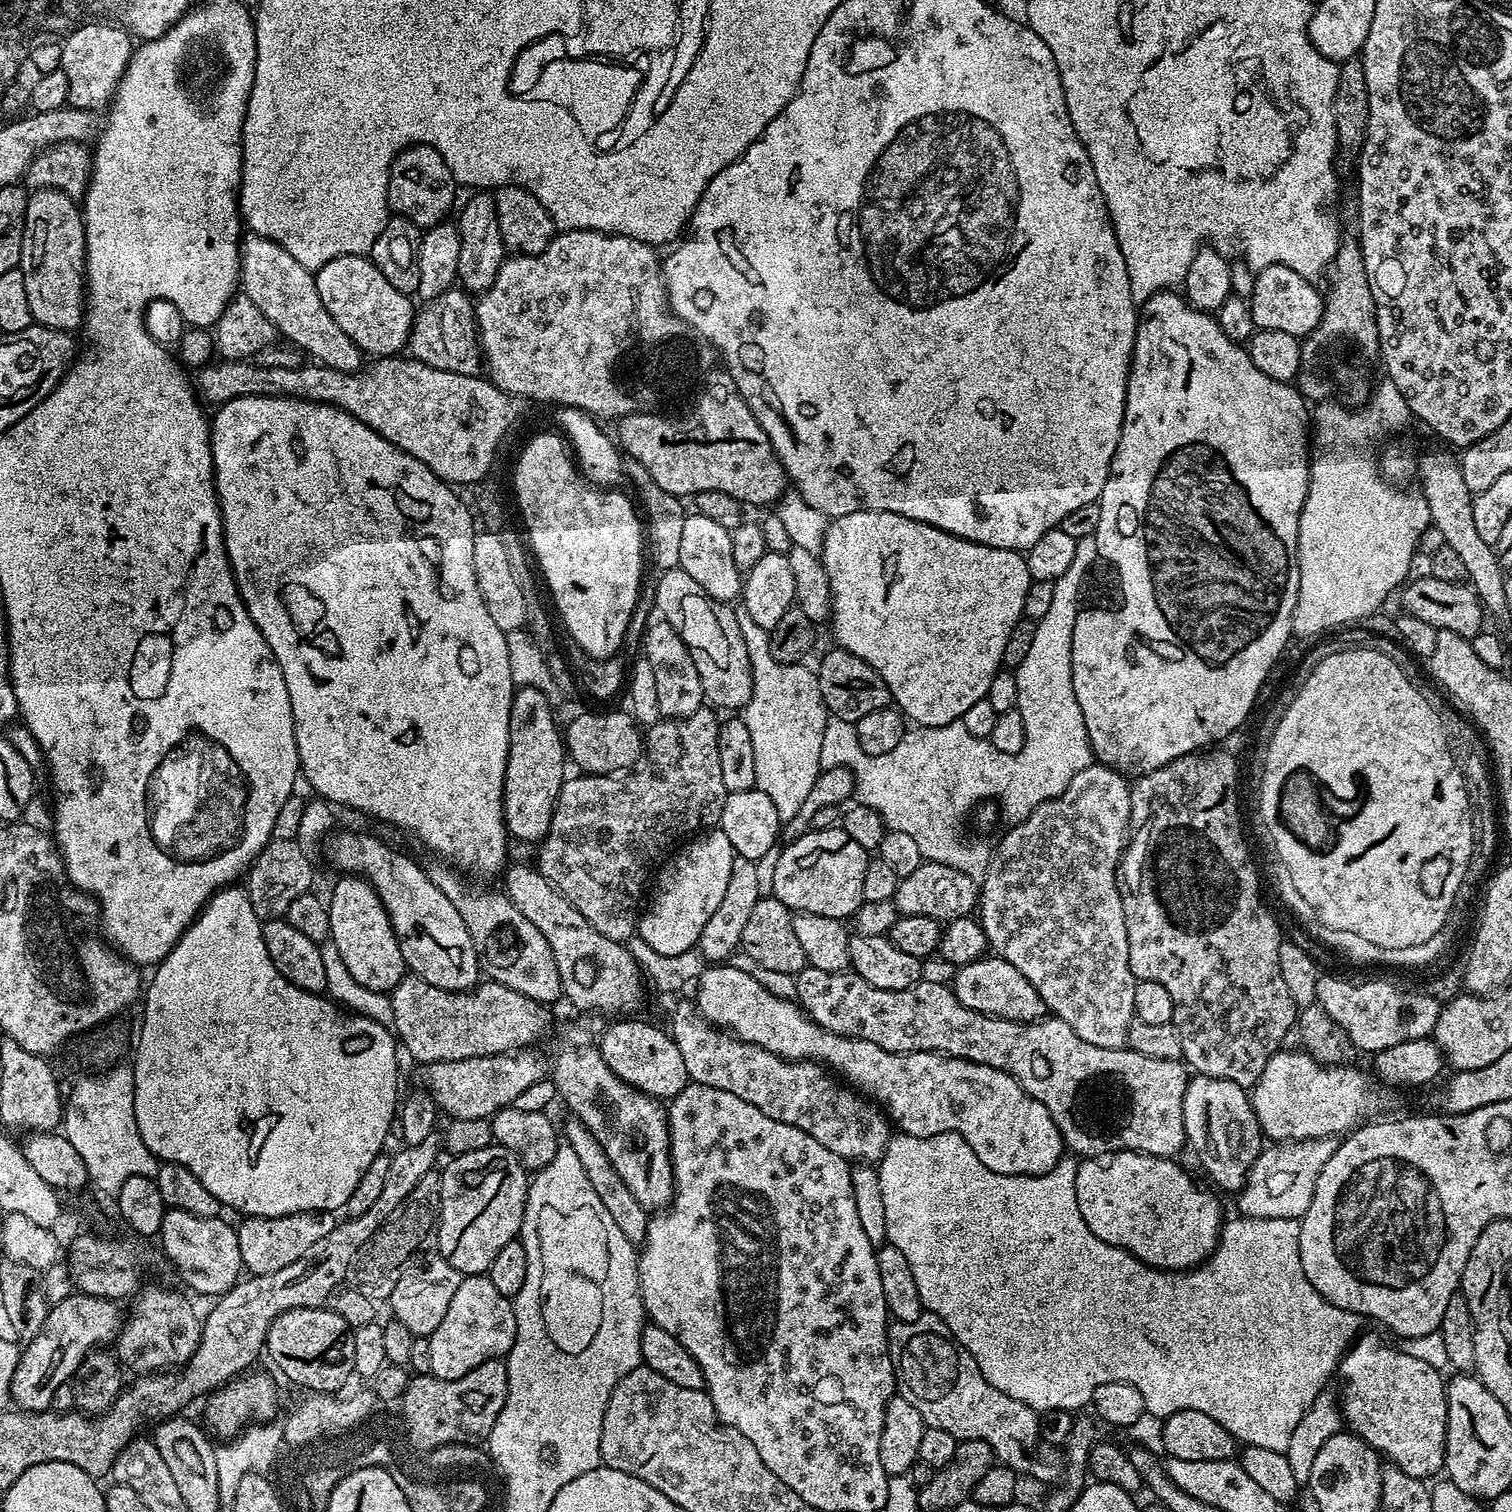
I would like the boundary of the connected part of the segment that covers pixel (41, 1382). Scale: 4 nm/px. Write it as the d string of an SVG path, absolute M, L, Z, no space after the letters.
M78 1291L51 1305L43 1330L23 1345L20 1361L14 1370L11 1403L21 1412L49 1411L63 1389L60 1387L71 1381L88 1353L97 1346L111 1345L120 1335L120 1307L117 1301L94 1298Z

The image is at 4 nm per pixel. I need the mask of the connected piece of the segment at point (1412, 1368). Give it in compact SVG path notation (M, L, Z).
M1360 1338L1349 1347L1348 1351L1344 1353L1344 1357L1340 1359L1338 1365L1338 1376L1344 1379L1344 1396L1342 1392L1342 1420L1345 1425L1356 1436L1363 1438L1367 1444L1374 1449L1375 1452L1380 1453L1381 1457L1388 1456L1395 1467L1402 1469L1406 1474L1410 1474L1414 1478L1427 1481L1428 1476L1435 1477L1437 1473L1444 1467L1444 1455L1446 1454L1446 1430L1448 1429L1448 1390L1446 1387L1445 1377L1442 1376L1441 1369L1434 1366L1427 1365L1419 1358L1412 1358L1409 1354L1401 1351L1399 1347L1394 1348L1380 1348L1380 1344L1376 1340L1364 1340Z

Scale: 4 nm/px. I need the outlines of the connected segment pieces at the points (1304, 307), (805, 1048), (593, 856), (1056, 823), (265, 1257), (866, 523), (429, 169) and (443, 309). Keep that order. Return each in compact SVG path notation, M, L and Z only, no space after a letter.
M1272 264L1259 269L1250 301L1257 329L1283 330L1301 338L1309 336L1324 313L1324 296L1314 285L1311 279L1298 274L1290 266Z
M728 962L708 966L701 973L695 988L694 1003L705 1020L727 1030L746 1044L768 1048L790 1060L811 1060L827 1066L877 1105L888 1104L887 1115L901 1132L918 1138L956 1132L966 1138L970 1150L978 1154L982 1166L1007 1176L1040 1176L1049 1172L1062 1159L1066 1145L1050 1110L1034 1099L1009 1072L994 1070L994 1066L970 1062L957 1056L945 1056L942 1052L887 1052L882 1050L882 1046L874 1046L874 1042L826 1032L811 1020L799 1003L775 997L750 974L735 969Z
M702 706L689 716L661 718L651 725L643 737L648 772L633 771L628 774L633 776L625 780L618 780L622 778L615 775L569 775L558 794L550 830L538 844L538 871L575 906L590 926L594 926L594 930L598 930L598 934L614 942L624 944L637 935L636 907L640 904L640 895L644 892L652 863L675 840L683 841L701 830L711 830L719 825L726 793L718 759L718 734L722 720L715 714L711 707Z
M1093 762L1090 766L1086 766L1086 770L1078 770L1078 774L1074 774L1074 778L1070 782L1070 786L1066 786L1066 790L1062 790L1062 794L1058 794L1054 798L1050 798L1046 802L1042 802L1039 806L1032 811L1025 820L1013 823L1012 828L1000 841L996 844L996 849L992 852L992 861L987 861L982 877L982 883L978 888L978 919L980 925L984 927L984 933L988 939L991 951L995 955L1001 956L1006 962L1010 962L1010 966L1014 966L1018 970L1022 970L1022 974L1026 974L1026 978L1030 978L1030 986L1034 986L1034 990L1038 990L1038 994L1042 998L1045 1009L1055 1019L1066 1022L1074 1030L1074 1034L1078 1034L1078 1038L1082 1038L1086 1042L1094 1042L1094 1046L1106 1046L1107 1048L1122 1048L1128 1042L1128 1028L1134 1022L1136 1011L1134 1010L1134 990L1136 989L1136 976L1130 970L1130 942L1126 938L1126 914L1124 913L1124 903L1122 902L1122 894L1120 893L1120 881L1118 873L1120 871L1120 860L1124 857L1124 850L1128 847L1130 839L1130 829L1133 827L1132 822L1132 789L1129 781L1125 779L1121 773L1116 772L1112 768L1107 768L1106 765L1099 762Z
M295 1212L285 1216L245 1216L236 1228L238 1234L238 1254L242 1254L244 1268L253 1276L274 1274L278 1270L286 1270L286 1266L300 1264L303 1256L312 1247L323 1245L327 1236L336 1229L338 1220L331 1212Z
M855 512L835 517L829 523L819 558L824 563L824 569L830 578L830 590L832 591L830 625L832 624L832 636L836 639L833 641L850 654L858 654L862 662L878 670L882 682L886 682L890 690L895 707L899 708L913 725L922 728L946 726L950 722L961 719L966 714L966 710L974 705L974 702L987 697L990 682L994 682L994 674L1001 671L1006 641L1010 639L1010 630L1014 630L1014 626L1024 616L1026 590L1030 590L1033 582L1028 569L1028 561L1021 553L963 540L946 530L938 530L926 522L918 522L902 514Z
M414 144L400 152L388 170L388 207L395 215L404 216L411 224L427 230L439 224L456 200L458 185L450 174L442 154L425 144Z
M459 286L447 288L442 295L429 300L423 305L424 309L415 313L410 337L410 352L415 359L421 360L426 366L445 368L458 374L467 376L477 375L482 368L482 349L478 343L478 329L476 327L476 310L474 300L469 293Z

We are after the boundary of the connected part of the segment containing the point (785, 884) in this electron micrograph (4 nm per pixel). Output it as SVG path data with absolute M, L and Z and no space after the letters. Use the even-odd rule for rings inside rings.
M835 826L830 829L818 831L809 830L806 835L785 843L780 848L780 857L774 873L774 890L778 902L782 902L793 913L805 912L806 914L823 914L826 918L838 918L847 921L855 917L858 906L863 904L865 899L862 894L862 881L866 875L870 854L850 834L844 832L843 827Z

